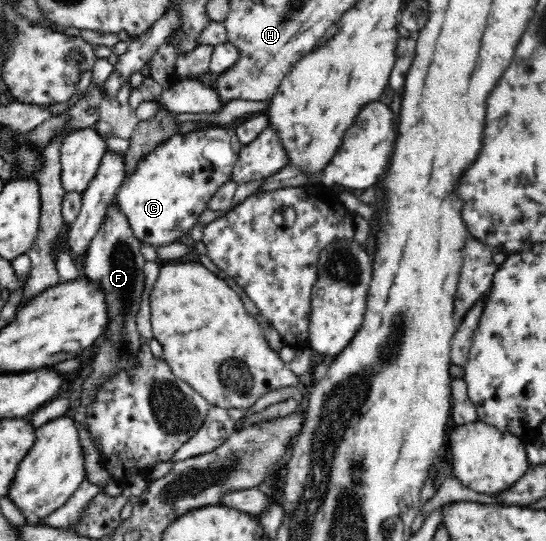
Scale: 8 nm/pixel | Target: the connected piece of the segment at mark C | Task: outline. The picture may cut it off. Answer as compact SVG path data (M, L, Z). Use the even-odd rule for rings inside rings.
M214 125L208 128L201 126L186 134L173 134L154 150L148 151L124 179L115 196L115 206L125 215L134 238L144 244L150 244L153 248L170 246L184 238L196 225L200 214L208 208L208 202L220 186L232 179L242 145L235 132L225 126Z

